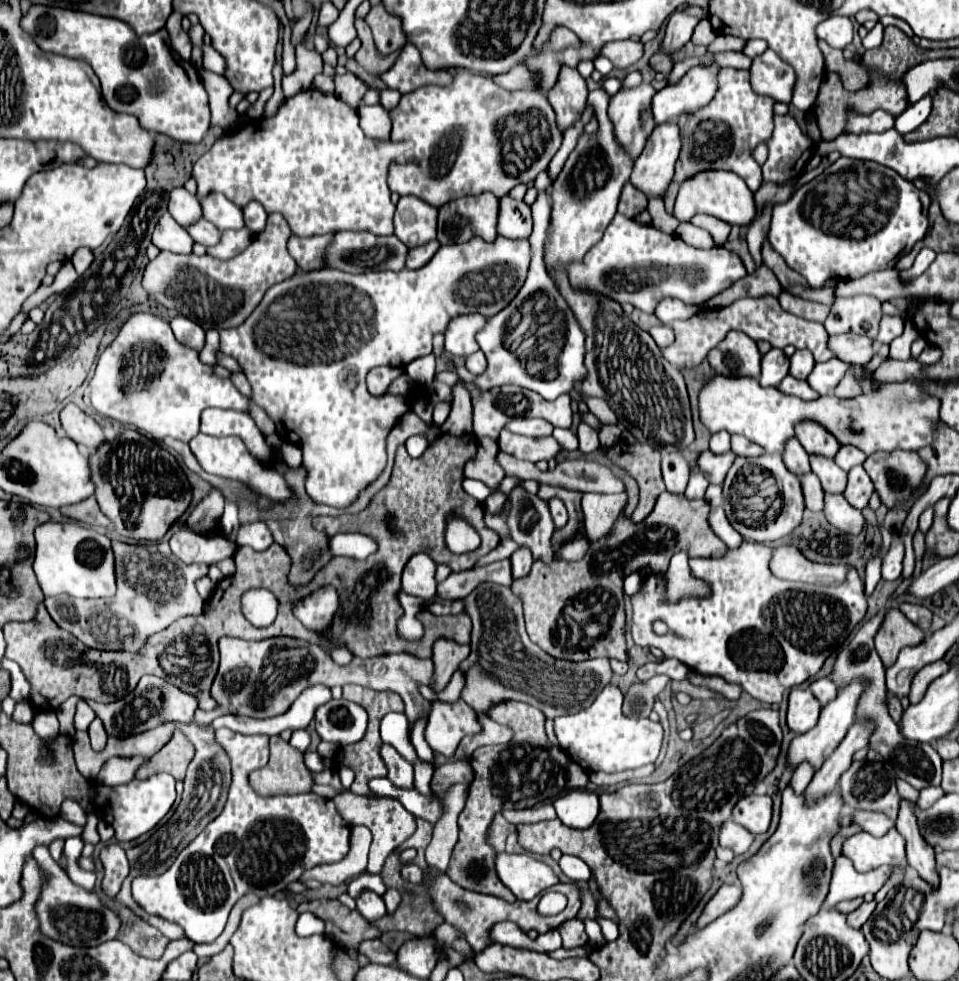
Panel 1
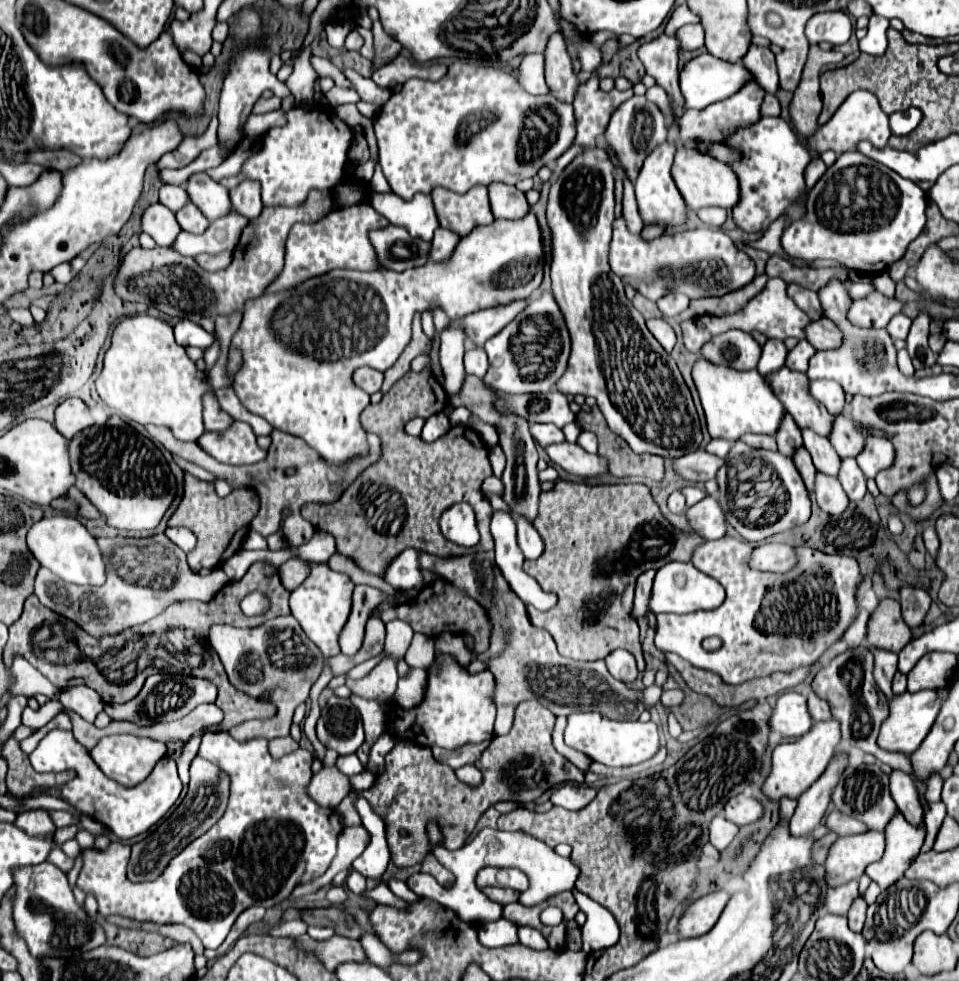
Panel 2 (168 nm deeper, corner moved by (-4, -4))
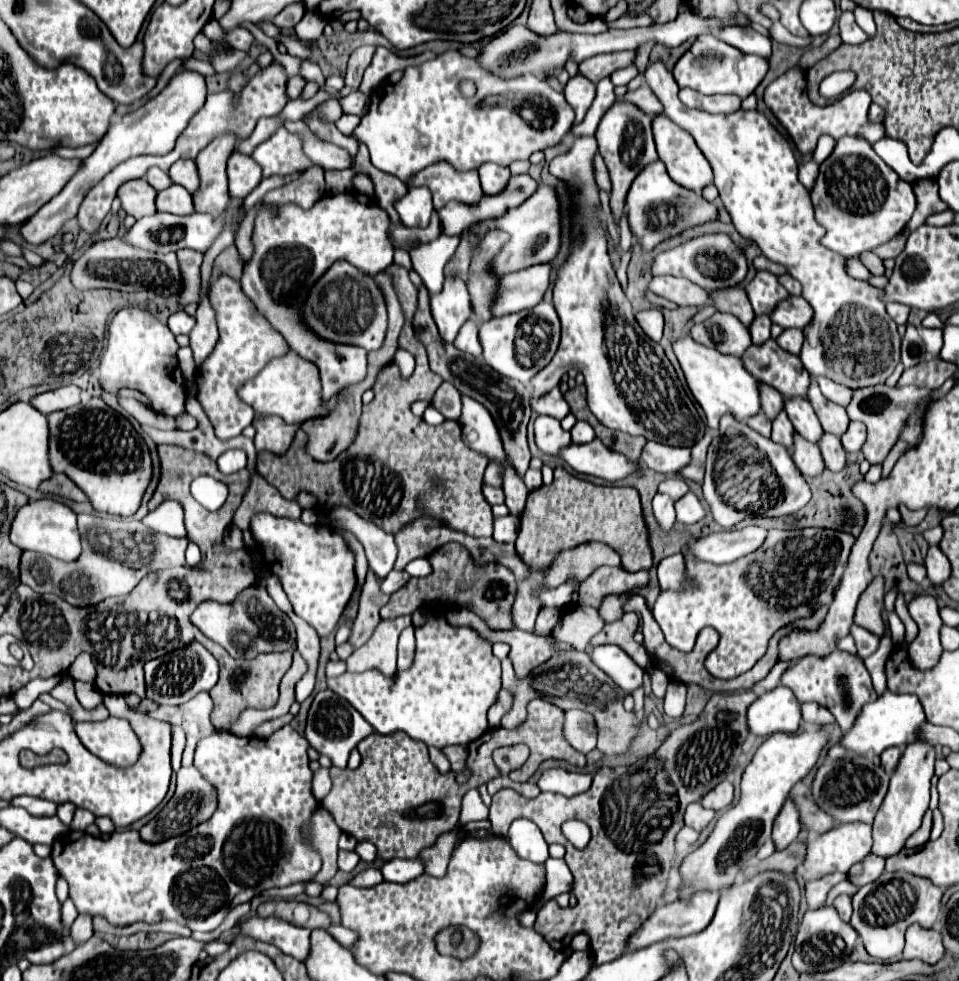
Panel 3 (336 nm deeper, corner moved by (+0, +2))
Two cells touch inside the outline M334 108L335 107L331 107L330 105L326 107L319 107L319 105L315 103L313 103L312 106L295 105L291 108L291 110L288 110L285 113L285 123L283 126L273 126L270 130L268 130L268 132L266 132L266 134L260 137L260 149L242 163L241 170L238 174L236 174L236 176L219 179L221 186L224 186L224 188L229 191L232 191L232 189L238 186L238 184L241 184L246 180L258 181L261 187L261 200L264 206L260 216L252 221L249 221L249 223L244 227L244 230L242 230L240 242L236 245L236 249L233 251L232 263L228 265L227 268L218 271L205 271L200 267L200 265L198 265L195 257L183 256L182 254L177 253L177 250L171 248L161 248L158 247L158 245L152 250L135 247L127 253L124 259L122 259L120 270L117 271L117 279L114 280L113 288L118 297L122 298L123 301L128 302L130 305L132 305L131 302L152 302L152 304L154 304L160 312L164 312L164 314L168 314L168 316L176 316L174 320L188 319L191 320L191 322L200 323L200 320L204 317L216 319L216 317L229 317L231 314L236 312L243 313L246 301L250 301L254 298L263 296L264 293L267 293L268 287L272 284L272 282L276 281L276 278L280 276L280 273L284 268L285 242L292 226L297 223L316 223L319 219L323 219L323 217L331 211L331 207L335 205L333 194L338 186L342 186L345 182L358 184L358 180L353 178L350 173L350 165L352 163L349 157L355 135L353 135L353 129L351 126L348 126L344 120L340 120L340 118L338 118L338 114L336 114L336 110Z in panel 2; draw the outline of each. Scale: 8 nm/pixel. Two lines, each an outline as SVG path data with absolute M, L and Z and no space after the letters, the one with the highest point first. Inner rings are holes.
M297 106L285 113L283 126L273 126L260 137L261 145L258 152L249 156L242 163L240 172L236 176L219 179L221 186L232 191L238 184L249 181L258 181L261 187L261 200L264 207L302 207L312 191L323 191L334 194L338 186L345 182L358 184L358 180L350 173L351 160L349 153L353 143L353 129L344 120L338 118L335 107Z
M312 191L302 207L264 207L260 216L249 221L242 230L240 242L233 251L232 263L223 270L205 271L198 265L195 257L183 256L171 248L161 248L158 245L152 250L135 247L122 259L113 288L118 297L128 304L152 302L160 312L168 316L176 316L174 320L188 319L200 323L204 317L216 319L216 317L229 317L236 312L243 313L246 301L263 296L272 282L280 276L284 268L285 242L292 226L297 223L316 223L331 211L333 205L335 205L333 194Z

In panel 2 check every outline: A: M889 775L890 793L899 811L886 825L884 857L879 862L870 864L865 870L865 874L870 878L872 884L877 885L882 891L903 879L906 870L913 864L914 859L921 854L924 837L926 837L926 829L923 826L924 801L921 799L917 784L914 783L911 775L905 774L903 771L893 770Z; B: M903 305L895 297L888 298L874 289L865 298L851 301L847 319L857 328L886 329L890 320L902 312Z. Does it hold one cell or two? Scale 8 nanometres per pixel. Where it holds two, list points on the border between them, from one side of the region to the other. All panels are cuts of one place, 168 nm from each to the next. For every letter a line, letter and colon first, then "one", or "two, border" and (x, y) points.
A: two, border (899, 811), (914, 826), (922, 826)
B: one

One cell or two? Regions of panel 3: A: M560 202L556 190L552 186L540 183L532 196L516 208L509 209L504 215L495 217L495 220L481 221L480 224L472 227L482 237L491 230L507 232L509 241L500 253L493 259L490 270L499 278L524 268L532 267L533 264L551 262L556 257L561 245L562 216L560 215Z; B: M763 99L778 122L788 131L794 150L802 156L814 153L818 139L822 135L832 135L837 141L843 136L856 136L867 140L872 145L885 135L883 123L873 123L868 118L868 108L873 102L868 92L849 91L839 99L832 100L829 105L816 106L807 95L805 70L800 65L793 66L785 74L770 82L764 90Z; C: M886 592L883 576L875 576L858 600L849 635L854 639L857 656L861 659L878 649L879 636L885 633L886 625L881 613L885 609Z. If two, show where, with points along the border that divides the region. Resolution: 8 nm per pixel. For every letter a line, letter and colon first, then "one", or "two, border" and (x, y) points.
A: one
B: one
C: two, border (854, 624), (865, 627), (878, 637)

